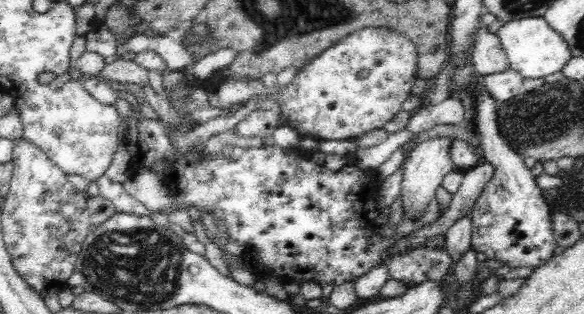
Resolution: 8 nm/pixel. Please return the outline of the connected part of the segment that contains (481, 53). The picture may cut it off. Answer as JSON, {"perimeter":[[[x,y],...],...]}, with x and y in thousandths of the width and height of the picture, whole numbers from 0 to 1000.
{"perimeter":[[[827,83],[817,102],[817,127],[808,153],[808,207],[825,242],[856,232],[873,213],[872,188],[853,118]]]}

